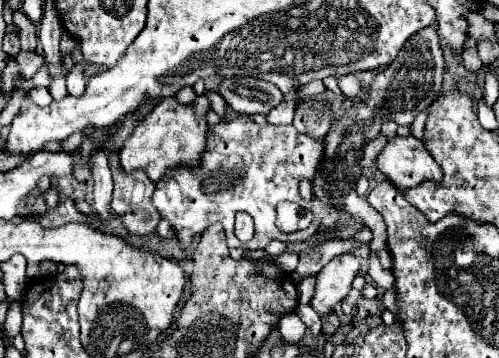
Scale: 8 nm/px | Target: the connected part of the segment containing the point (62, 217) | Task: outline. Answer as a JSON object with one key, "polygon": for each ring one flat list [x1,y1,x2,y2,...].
{"polygon":[[61,199,61,201,57,203,57,211,53,211,53,217,51,217,51,215,47,215,47,217,37,215,37,217,29,217,29,219,35,219,41,227,61,227,61,225,73,223,73,221,87,223,87,217,81,215,81,213,75,209,75,205,73,205,71,199]]}

